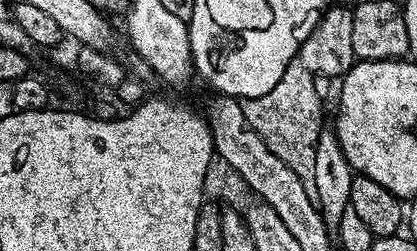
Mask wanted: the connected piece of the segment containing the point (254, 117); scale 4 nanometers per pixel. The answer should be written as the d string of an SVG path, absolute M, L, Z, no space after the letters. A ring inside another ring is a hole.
M297 58L281 74L281 82L273 90L248 96L242 101L247 125L281 158L281 162L292 166L309 166L313 162L315 147L319 141L323 120L323 100L319 97L317 78Z

